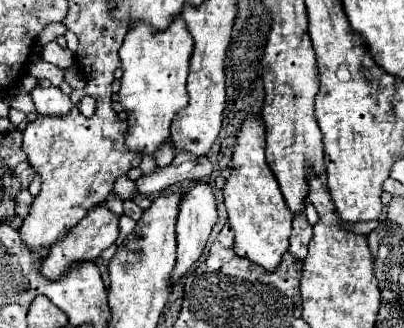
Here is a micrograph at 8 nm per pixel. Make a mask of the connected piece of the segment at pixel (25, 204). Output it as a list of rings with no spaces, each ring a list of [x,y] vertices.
[[[28,191],[18,193],[18,197],[16,197],[16,213],[18,213],[20,217],[26,217],[28,211],[30,211],[32,201],[34,201],[34,197],[32,197]]]

